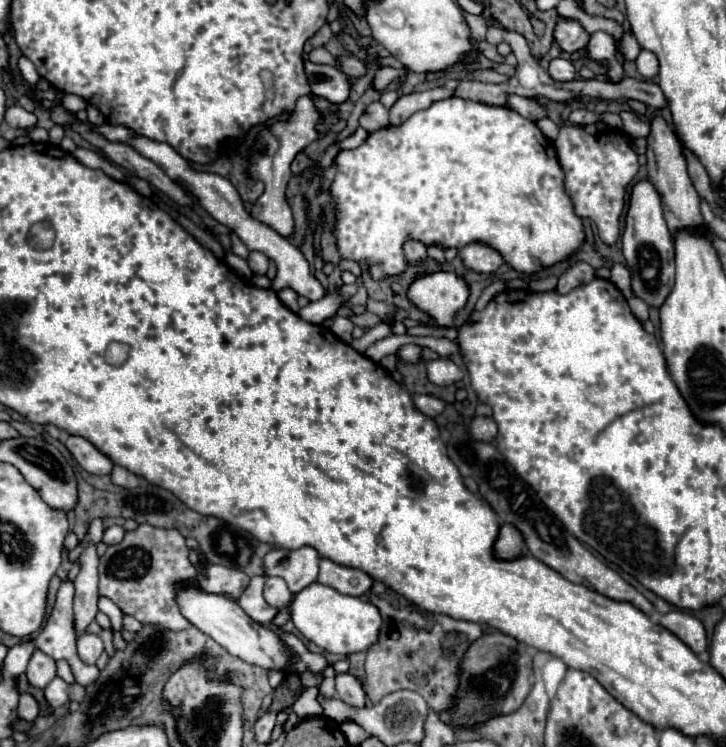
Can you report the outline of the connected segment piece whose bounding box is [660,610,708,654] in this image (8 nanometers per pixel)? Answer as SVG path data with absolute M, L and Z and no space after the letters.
M672 610L660 618L660 624L666 630L670 630L672 634L676 634L692 652L700 654L702 650L706 650L706 646L708 646L706 630L704 630L702 622L696 616L692 616L690 612Z

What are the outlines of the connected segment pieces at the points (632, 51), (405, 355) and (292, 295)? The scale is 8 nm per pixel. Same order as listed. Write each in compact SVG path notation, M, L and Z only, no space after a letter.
M624 34L624 38L620 42L616 42L616 48L626 56L626 60L636 60L636 56L640 54L640 44L636 42L636 38L632 34Z
M408 344L408 346L402 346L400 350L398 350L398 354L400 354L400 358L402 360L406 360L406 362L418 362L420 360L420 354L422 354L422 348L420 346L416 346L416 344Z
M284 288L278 292L278 298L286 304L286 308L290 308L292 312L298 312L300 306L298 306L298 294L292 290L292 288Z

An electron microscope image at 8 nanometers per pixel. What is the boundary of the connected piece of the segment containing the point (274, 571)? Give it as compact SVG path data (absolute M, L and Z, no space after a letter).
M304 546L300 550L274 548L264 556L264 574L280 576L286 580L292 594L310 586L318 578L320 556L314 548Z

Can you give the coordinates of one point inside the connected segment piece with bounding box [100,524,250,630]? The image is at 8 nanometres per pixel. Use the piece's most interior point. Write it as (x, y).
(140, 574)

